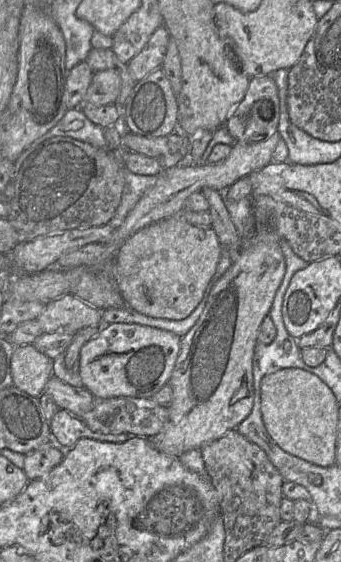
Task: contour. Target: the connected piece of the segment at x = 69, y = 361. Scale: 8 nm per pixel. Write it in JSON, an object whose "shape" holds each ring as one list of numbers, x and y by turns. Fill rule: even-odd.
{"shape":[[88,326,78,330,70,345,53,361,52,375,73,387,83,387,79,374,80,350,91,338,96,336,101,326]]}

